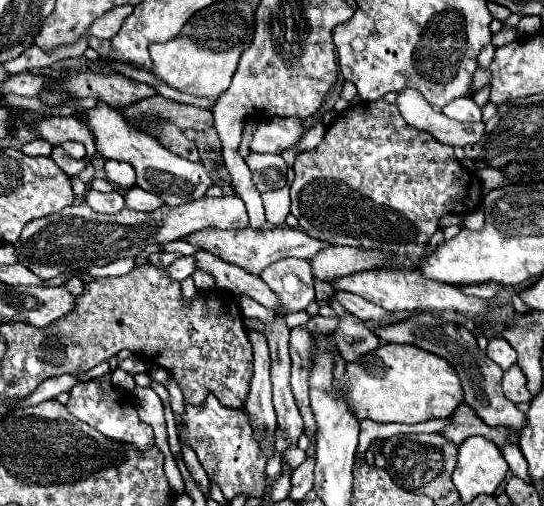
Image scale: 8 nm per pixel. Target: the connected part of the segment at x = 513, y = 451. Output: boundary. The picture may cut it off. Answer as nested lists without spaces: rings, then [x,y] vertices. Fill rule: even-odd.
[[[506,442],[504,446],[500,446],[500,452],[502,452],[502,456],[506,458],[506,462],[508,462],[512,474],[518,476],[518,478],[522,478],[522,480],[528,480],[528,476],[526,476],[528,464],[526,464],[526,460],[524,460],[524,456],[522,456],[518,444]]]

